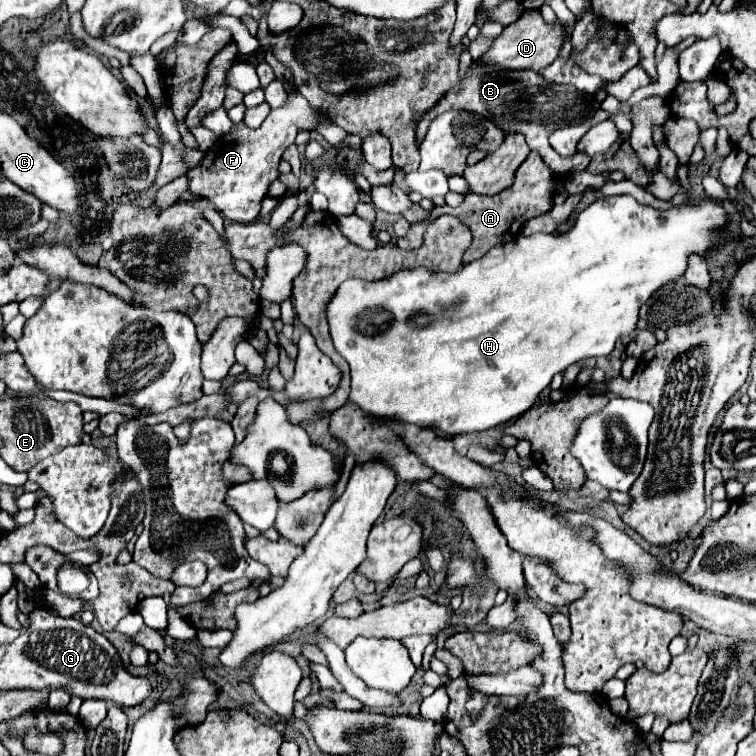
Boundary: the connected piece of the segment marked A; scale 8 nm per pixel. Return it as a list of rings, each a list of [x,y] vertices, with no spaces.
[[[531,151],[525,163],[517,169],[515,183],[507,187],[505,191],[497,195],[465,195],[465,201],[457,209],[435,207],[431,217],[441,217],[443,213],[449,213],[449,215],[455,215],[465,227],[471,229],[473,243],[463,255],[463,263],[469,263],[477,257],[483,257],[491,247],[499,243],[505,245],[521,229],[521,225],[527,219],[547,213],[553,207],[553,193],[555,193],[553,183],[555,183],[555,175],[543,165],[541,157],[535,151]]]

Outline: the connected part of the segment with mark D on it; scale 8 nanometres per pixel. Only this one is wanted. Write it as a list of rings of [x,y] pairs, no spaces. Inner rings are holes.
[[[527,9],[515,23],[511,23],[509,27],[503,29],[503,33],[493,41],[493,45],[479,59],[475,59],[475,63],[481,67],[495,65],[495,67],[503,67],[509,71],[527,71],[529,69],[529,71],[541,73],[547,65],[551,65],[557,59],[561,43],[563,43],[561,25],[559,23],[547,25],[541,19],[539,11]]]

